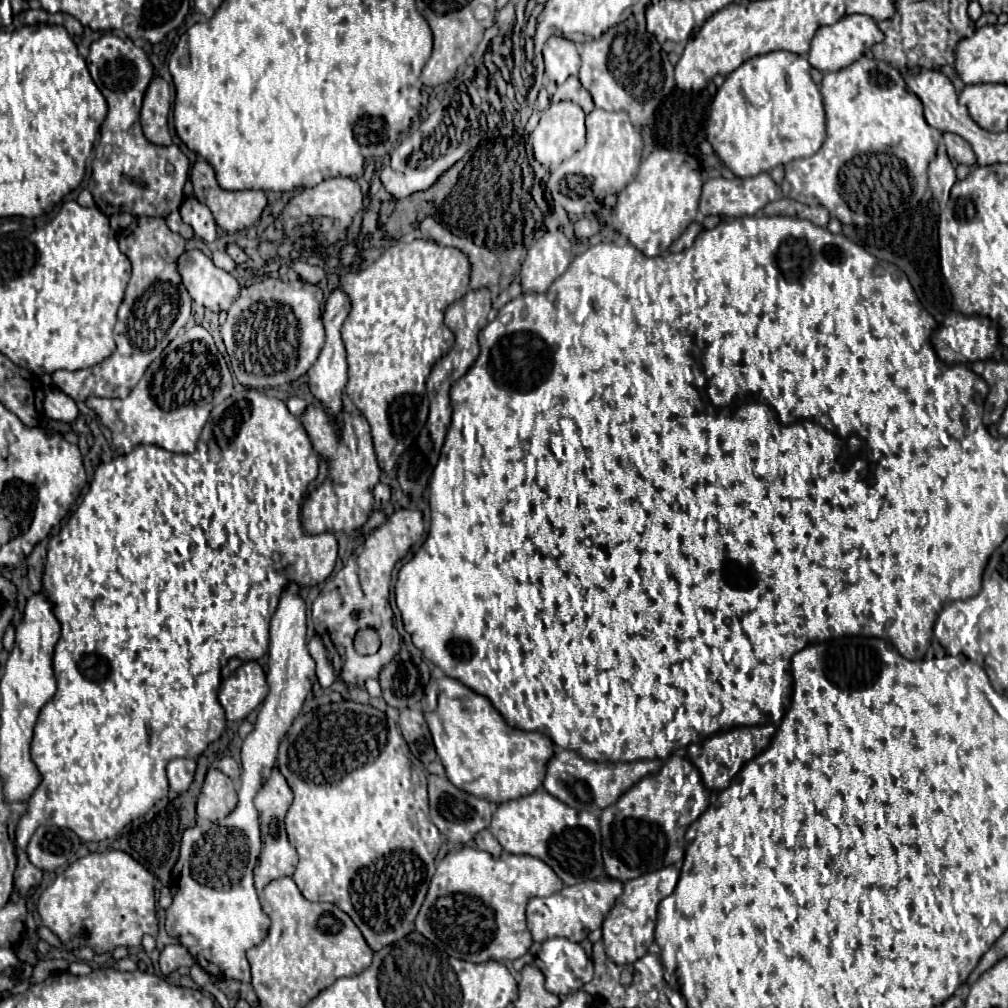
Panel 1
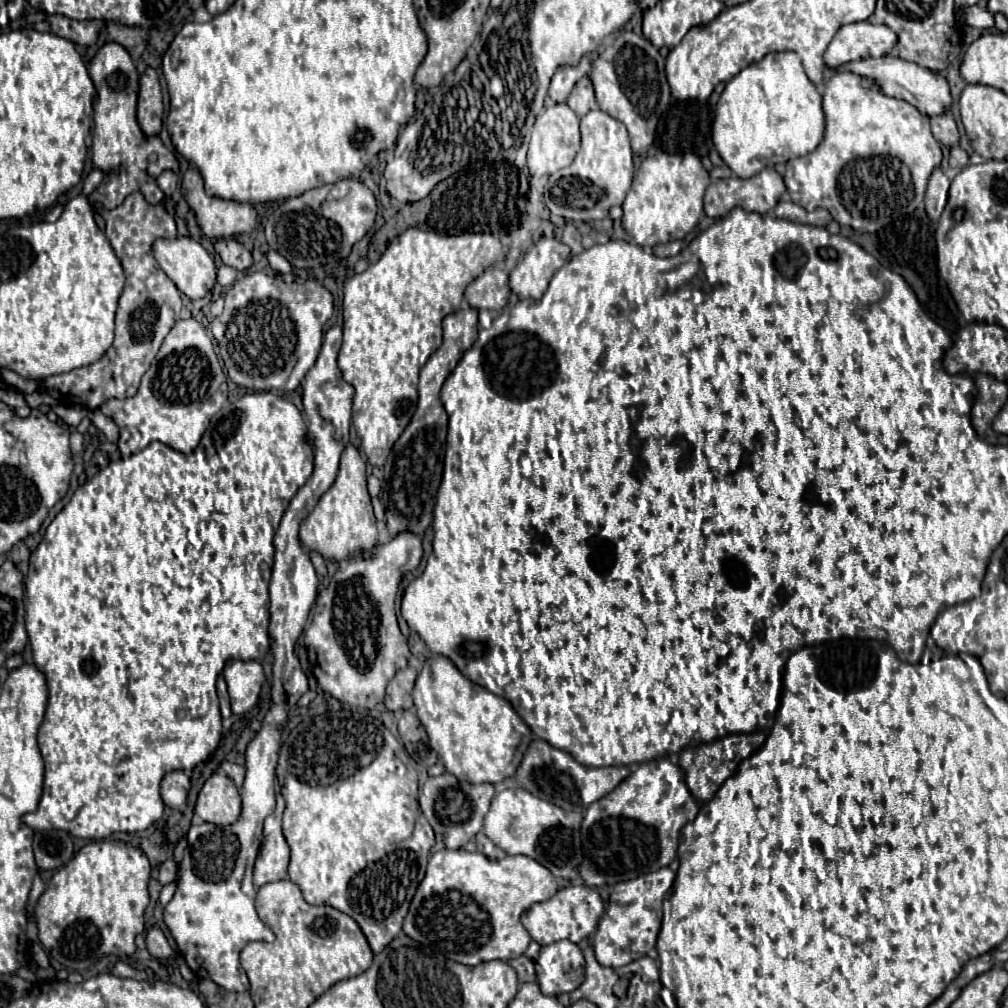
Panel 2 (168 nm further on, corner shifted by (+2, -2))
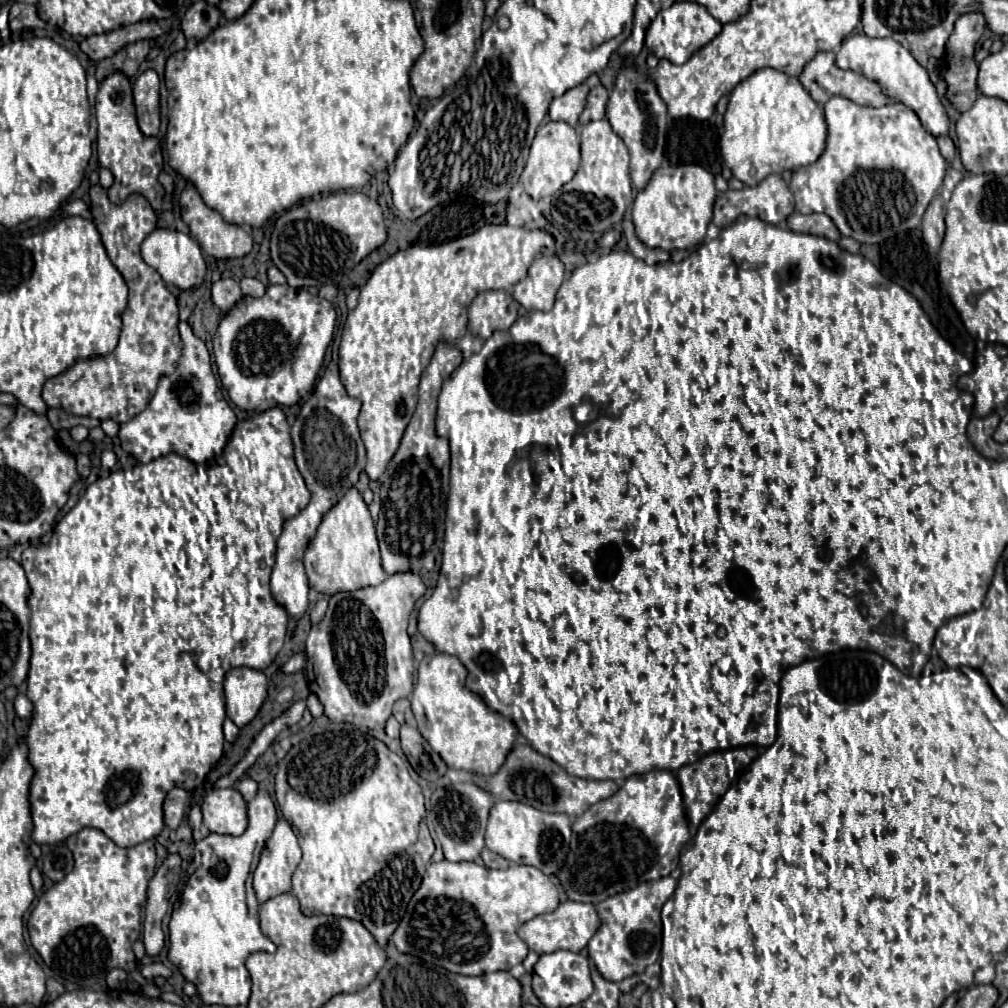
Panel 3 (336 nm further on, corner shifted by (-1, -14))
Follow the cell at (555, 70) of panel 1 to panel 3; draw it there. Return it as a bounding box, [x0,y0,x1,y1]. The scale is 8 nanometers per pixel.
[549,82,591,128]

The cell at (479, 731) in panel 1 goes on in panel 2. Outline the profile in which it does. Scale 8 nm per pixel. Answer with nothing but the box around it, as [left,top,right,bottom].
[414,656,532,784]

